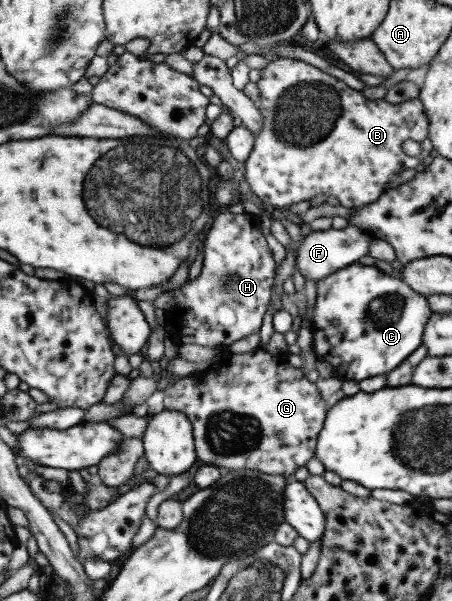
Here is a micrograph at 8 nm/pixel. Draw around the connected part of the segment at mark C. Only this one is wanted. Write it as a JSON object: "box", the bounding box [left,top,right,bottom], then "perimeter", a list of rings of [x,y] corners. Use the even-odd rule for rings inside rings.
{"box":[311,262,432,383],"perimeter":[[[355,262],[314,283],[316,296],[311,320],[311,347],[316,360],[328,362],[338,378],[359,383],[365,378],[386,375],[422,344],[422,333],[432,311],[426,296],[411,290],[400,278],[387,275],[374,265]]]}

